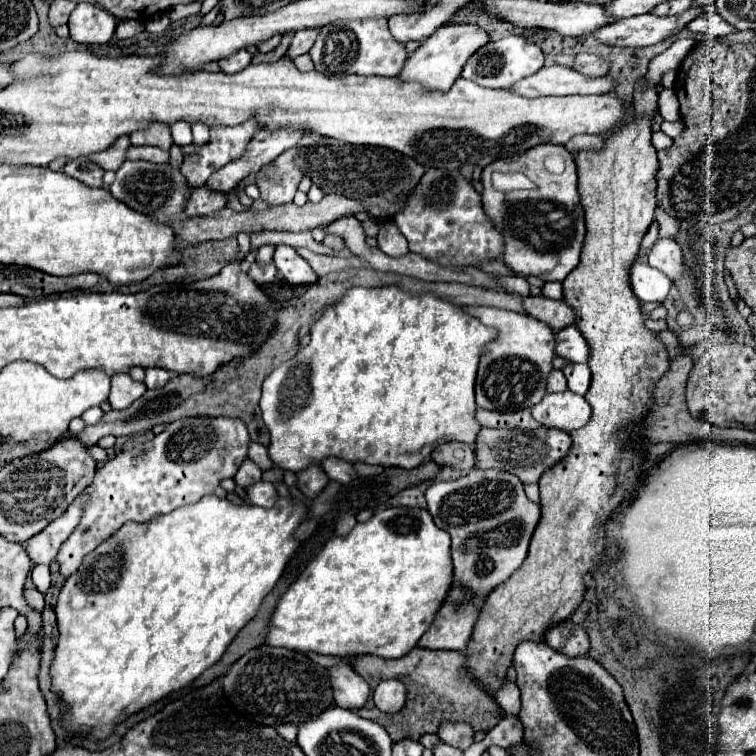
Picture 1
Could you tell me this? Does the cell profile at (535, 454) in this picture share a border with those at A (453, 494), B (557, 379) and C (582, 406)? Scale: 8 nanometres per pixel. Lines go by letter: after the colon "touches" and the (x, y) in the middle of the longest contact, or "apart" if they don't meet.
A: touches (502, 469)
B: apart
C: touches (556, 428)

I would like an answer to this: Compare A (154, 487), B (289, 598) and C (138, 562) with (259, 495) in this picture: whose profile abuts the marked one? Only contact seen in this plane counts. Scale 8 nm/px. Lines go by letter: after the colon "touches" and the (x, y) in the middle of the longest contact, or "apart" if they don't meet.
A: apart
B: apart
C: touches (265, 506)

